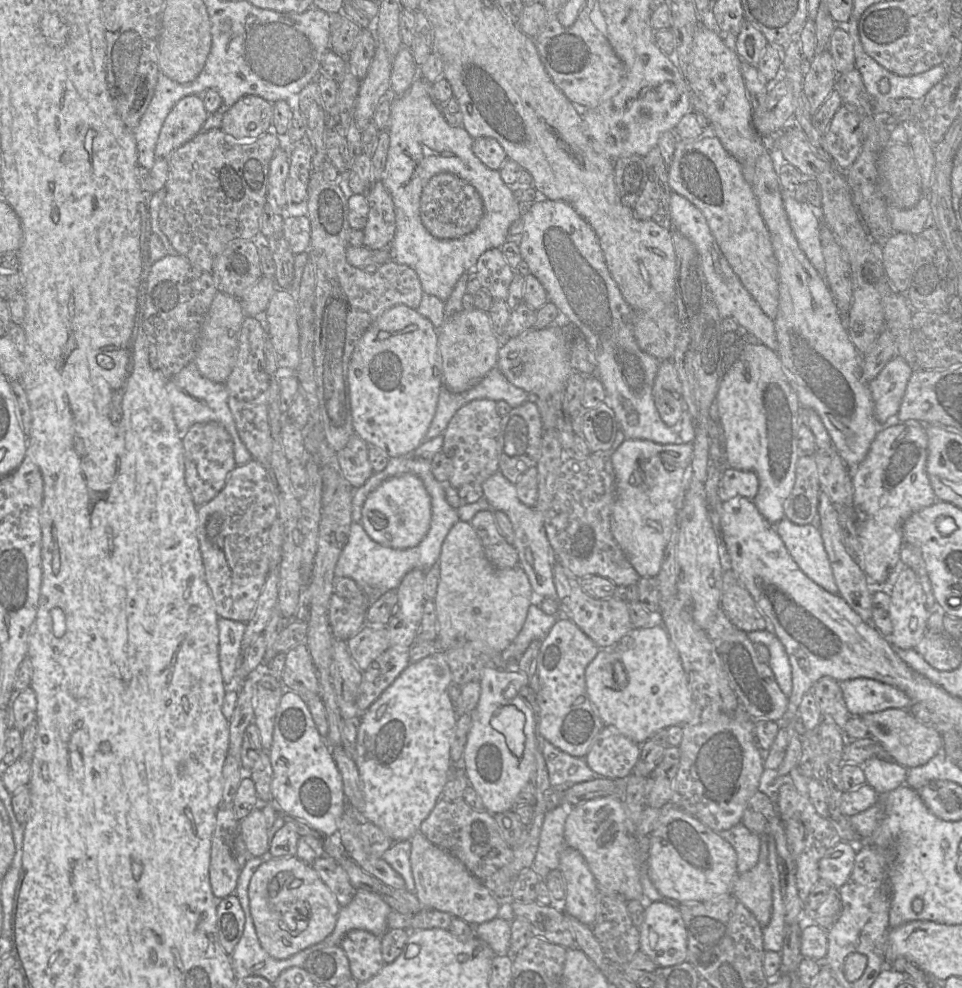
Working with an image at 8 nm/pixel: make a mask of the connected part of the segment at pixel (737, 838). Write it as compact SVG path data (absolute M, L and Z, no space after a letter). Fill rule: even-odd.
M742 822L717 833L734 848L738 873L747 872L757 864L761 845L759 835L749 831Z

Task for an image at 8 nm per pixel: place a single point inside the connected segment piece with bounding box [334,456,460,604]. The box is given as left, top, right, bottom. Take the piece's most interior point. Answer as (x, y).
(376, 569)

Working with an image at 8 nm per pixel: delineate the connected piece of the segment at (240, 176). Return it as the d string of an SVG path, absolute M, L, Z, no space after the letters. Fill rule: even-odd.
M216 128L199 132L165 158L169 171L166 195L159 210L159 227L180 256L187 258L196 268L212 273L215 260L228 245L257 240L260 219L267 203L270 162L275 151L283 145L284 140L274 131L259 138L235 139Z

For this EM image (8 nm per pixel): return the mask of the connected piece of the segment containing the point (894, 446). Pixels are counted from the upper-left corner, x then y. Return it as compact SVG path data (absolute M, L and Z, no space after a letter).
M907 421L881 427L865 459L852 475L859 539L858 552L853 556L875 587L884 585L891 573L901 567L905 519L938 501L926 471L928 437L925 426Z

